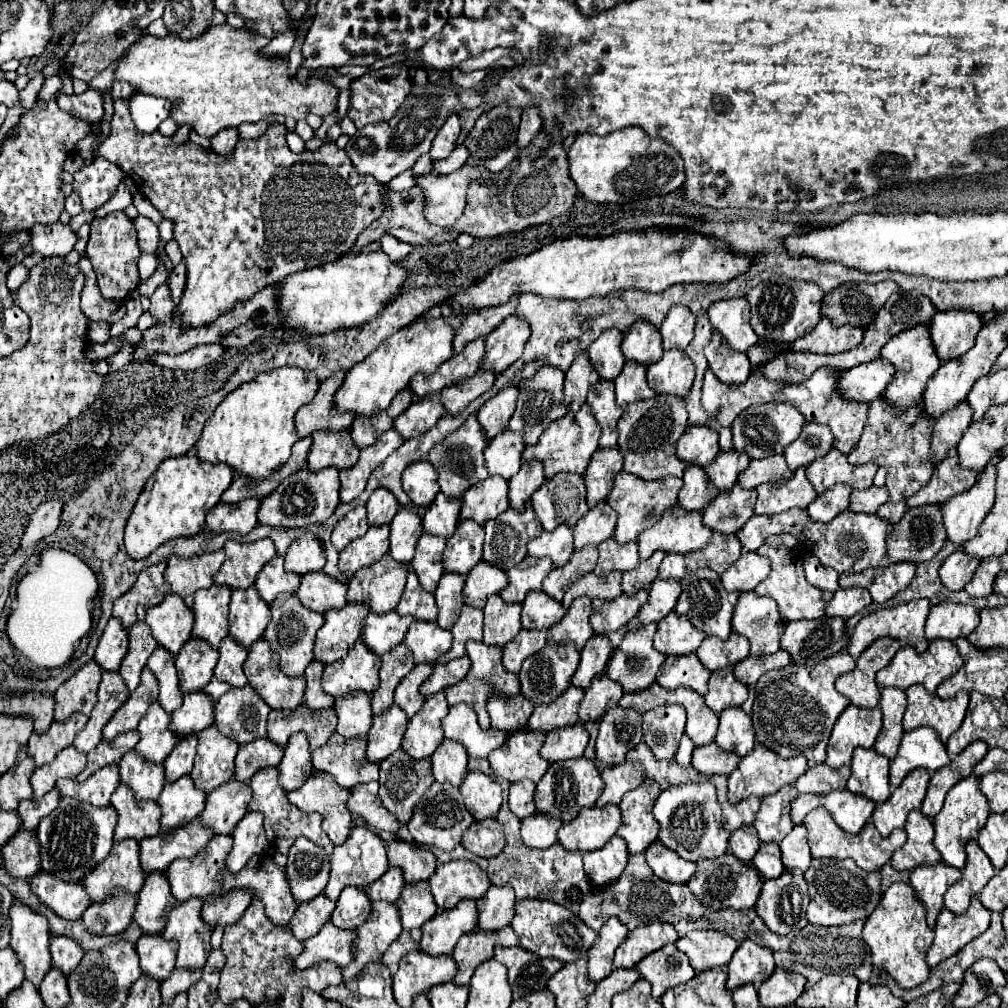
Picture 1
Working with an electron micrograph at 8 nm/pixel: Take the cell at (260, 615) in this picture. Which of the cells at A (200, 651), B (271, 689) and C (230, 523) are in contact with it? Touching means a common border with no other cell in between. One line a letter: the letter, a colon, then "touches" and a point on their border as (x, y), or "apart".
A: apart
B: touches (254, 642)
C: apart

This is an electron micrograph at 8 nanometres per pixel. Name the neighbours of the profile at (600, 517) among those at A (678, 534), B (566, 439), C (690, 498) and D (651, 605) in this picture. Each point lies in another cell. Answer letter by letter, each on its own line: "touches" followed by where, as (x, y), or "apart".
A: apart
B: apart
C: apart
D: apart

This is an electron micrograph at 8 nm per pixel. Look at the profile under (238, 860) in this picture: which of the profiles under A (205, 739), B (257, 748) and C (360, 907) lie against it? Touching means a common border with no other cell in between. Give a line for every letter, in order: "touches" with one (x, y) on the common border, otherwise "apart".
A: apart
B: apart
C: apart

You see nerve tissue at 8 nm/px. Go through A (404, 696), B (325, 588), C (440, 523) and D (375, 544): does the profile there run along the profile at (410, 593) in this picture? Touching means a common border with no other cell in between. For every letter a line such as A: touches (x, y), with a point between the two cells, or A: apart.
A: apart
B: apart
C: apart
D: apart

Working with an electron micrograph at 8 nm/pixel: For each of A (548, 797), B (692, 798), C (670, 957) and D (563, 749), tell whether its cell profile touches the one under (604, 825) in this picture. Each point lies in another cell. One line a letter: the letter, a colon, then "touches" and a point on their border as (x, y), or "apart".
A: touches (577, 814)
B: apart
C: apart
D: apart

